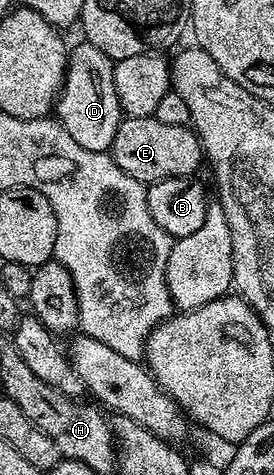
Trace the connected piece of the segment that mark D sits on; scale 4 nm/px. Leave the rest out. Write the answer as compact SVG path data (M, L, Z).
M80 42L68 54L68 69L64 71L64 85L60 87L60 95L56 98L55 119L82 146L82 150L108 152L114 142L114 134L118 134L118 126L122 119L118 94L114 90L113 60L102 50L92 44Z

